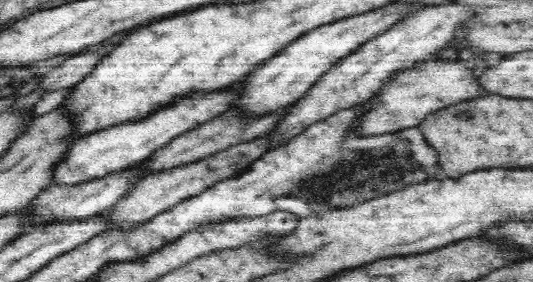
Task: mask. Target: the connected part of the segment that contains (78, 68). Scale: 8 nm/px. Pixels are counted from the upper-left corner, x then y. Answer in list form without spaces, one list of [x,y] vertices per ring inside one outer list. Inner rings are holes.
[[[102,48],[98,52],[92,54],[71,54],[58,66],[52,68],[49,73],[42,76],[39,87],[44,88],[45,92],[56,92],[62,88],[73,88],[78,84],[84,76],[94,70],[94,66],[106,56],[106,52],[110,52],[110,48]]]

